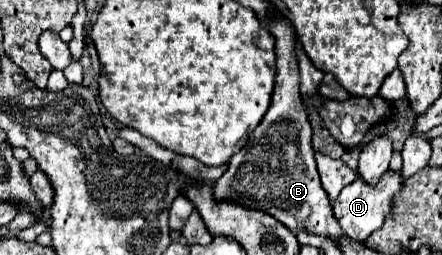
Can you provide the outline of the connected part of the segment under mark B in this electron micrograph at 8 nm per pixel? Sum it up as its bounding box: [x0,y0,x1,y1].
[212,18,342,236]

